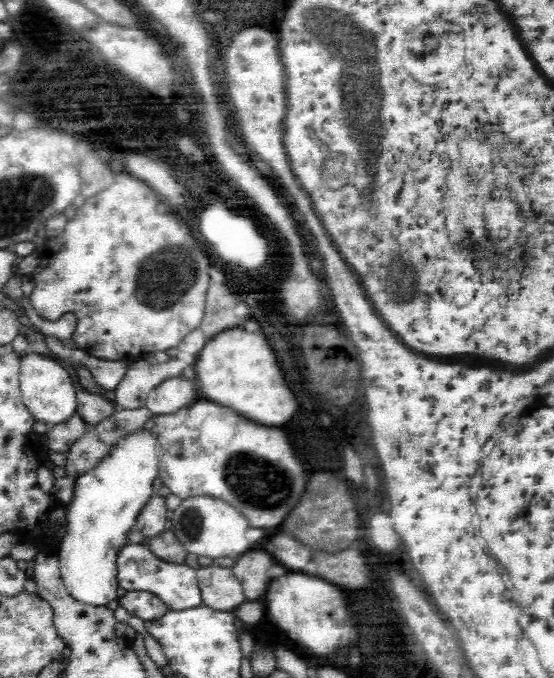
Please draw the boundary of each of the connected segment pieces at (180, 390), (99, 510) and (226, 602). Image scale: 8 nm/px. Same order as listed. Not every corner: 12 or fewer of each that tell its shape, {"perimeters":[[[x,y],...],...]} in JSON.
{"perimeters":[[[181,375],[147,396],[152,415],[180,411],[196,400],[196,386]],[[136,429],[75,480],[56,556],[74,599],[118,596],[161,450]],[[198,568],[203,605],[233,611],[247,601],[230,568]]]}

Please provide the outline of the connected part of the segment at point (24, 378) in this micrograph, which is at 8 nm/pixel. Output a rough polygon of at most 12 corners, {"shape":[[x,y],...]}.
{"shape":[[22,356],[21,399],[48,428],[77,412],[71,369]]}

